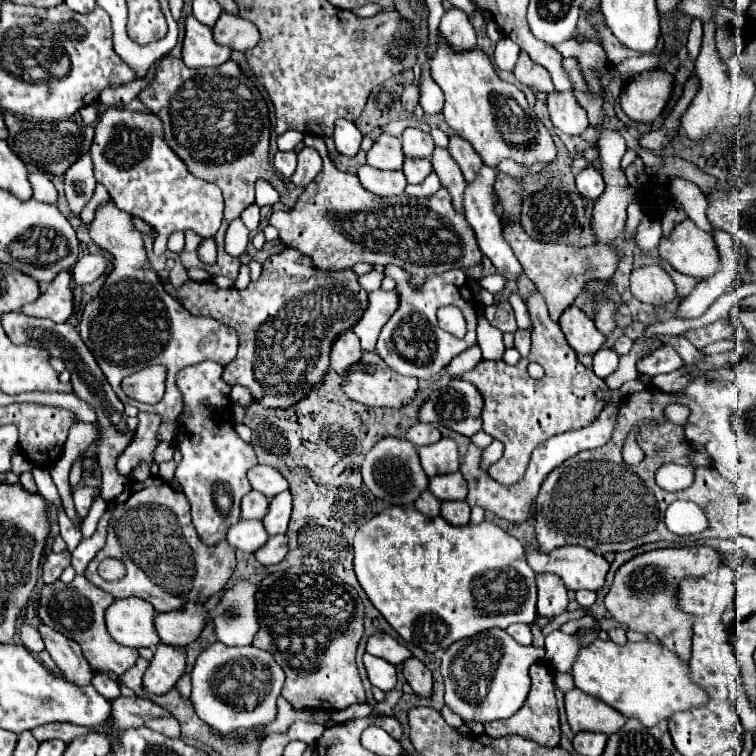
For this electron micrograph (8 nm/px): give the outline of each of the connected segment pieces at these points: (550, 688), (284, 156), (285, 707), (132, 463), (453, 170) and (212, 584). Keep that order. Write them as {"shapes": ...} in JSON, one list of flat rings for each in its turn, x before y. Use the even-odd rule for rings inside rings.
{"shapes":[[[535,662,529,668,531,676,531,690,525,700,525,704,507,720,499,722,489,722,485,726,485,734,491,738,503,738,503,736,523,736,527,740,537,742,539,746,555,748,559,746,561,730,559,730,559,710,557,710,557,700,555,700,555,686,553,686,553,672,545,662]],[[277,152,275,158,275,168,283,174,283,176,291,176,297,168,297,154,295,152]],[[279,698,279,700,277,700,277,718,275,718,275,722,271,722,271,724,267,724,267,726,263,728,263,736,283,734,283,732,287,732,289,726,291,726,293,722,297,722,297,720,301,720,301,722,311,722,311,712,309,712,309,710,293,710,293,706,291,706,287,700]],[[139,412,139,424,137,424,137,432,131,440,131,444,119,454,115,468,119,474,129,474,141,460,145,462,153,462,153,450,157,446,155,434,159,428,159,416,153,412]],[[435,148,433,156,431,156,431,164,433,164,435,174,437,174,439,180,441,180,441,186,449,190,449,194,451,194,451,198,453,198,453,208,455,208,459,214,465,214,463,194,465,194,467,182,465,182,463,174,461,174,457,162,451,158,449,150]],[[149,476,145,482,137,482,137,480,129,482,125,490,107,504,107,512,111,514,109,526,107,526,107,542,89,562,85,570,85,578,93,582,95,586,99,586,101,590,113,594,115,598,137,596,137,598,147,600,155,608,155,612,173,612,173,610,181,610,187,602,205,604,231,578,233,568,235,568,235,550,225,540,215,546,203,546,203,542,199,542,195,534,195,528,191,526,187,498,175,488,171,488,169,482,161,480,159,476],[105,558,123,560,125,576,121,580,113,580,113,582,101,580,97,566]]]}

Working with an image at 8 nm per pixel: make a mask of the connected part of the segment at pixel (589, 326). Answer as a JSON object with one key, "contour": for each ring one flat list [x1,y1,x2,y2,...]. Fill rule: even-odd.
{"contour":[[571,304,559,318,559,326,577,354,595,354,605,336,595,328,595,322,575,304]]}

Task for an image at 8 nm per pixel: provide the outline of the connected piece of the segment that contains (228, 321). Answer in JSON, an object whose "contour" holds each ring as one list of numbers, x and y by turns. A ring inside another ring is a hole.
{"contour":[[285,248,283,252,271,256,263,264,261,278,251,282,245,290,227,288,221,290,213,282,193,282,187,280,183,286,167,286,167,292,181,302,185,310,189,310,195,316,209,316,217,322,231,326,239,334,239,354,233,362,225,366,223,380,229,386,241,384,251,390,255,400,265,404,267,408,279,408,279,406,291,406,291,402,297,402,307,394,307,390,321,380,329,366,329,346,331,338,339,334,339,330,351,328,367,308,367,292,359,286,357,276,351,270,341,270,339,274,319,274,307,262,305,254,299,254,297,250],[263,362,263,384,257,376,257,366]]}

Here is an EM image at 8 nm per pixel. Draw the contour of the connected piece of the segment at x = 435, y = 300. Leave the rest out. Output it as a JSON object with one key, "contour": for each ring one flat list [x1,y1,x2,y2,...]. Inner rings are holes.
{"contour":[[389,264,385,268,385,276,391,276,397,282,395,292,399,296,399,308,389,318,389,322,383,326,379,340,377,340,377,354,387,362,387,366,391,366,393,370,397,370,399,374,405,374,405,376,431,378,431,376,439,374,441,368,445,368,457,354,461,354,465,348,469,348,471,344,477,342,477,338,475,338,475,326,477,326,475,308,479,308,479,304,477,304,475,296,473,296,473,304,471,304,471,300,467,300,463,296,463,290,453,286,451,282,447,282,443,276,429,278,425,282,423,290,415,292,407,284,407,274,403,274,403,270,395,264],[447,304,455,304,467,320,467,334,463,340,451,336,449,332,445,332,437,326,435,314,441,306,447,306]]}

